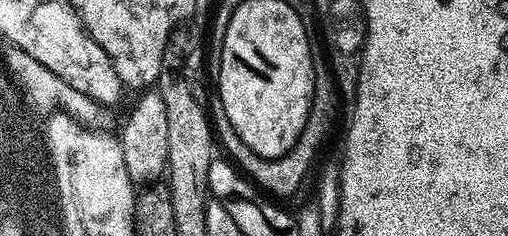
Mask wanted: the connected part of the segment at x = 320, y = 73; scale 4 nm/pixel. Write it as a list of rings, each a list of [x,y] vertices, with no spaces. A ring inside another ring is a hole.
[[[318,29],[308,33],[308,43],[313,59],[313,101],[310,102],[308,121],[305,122],[305,127],[301,131],[296,145],[280,158],[264,158],[260,157],[254,150],[249,149],[248,145],[245,145],[244,141],[241,140],[240,135],[234,131],[232,135],[242,149],[232,151],[230,145],[223,146],[225,154],[241,169],[242,173],[265,194],[276,199],[288,197],[299,189],[316,157],[318,147],[323,143],[334,125],[338,113],[338,103],[340,104],[337,84],[329,67]]]

